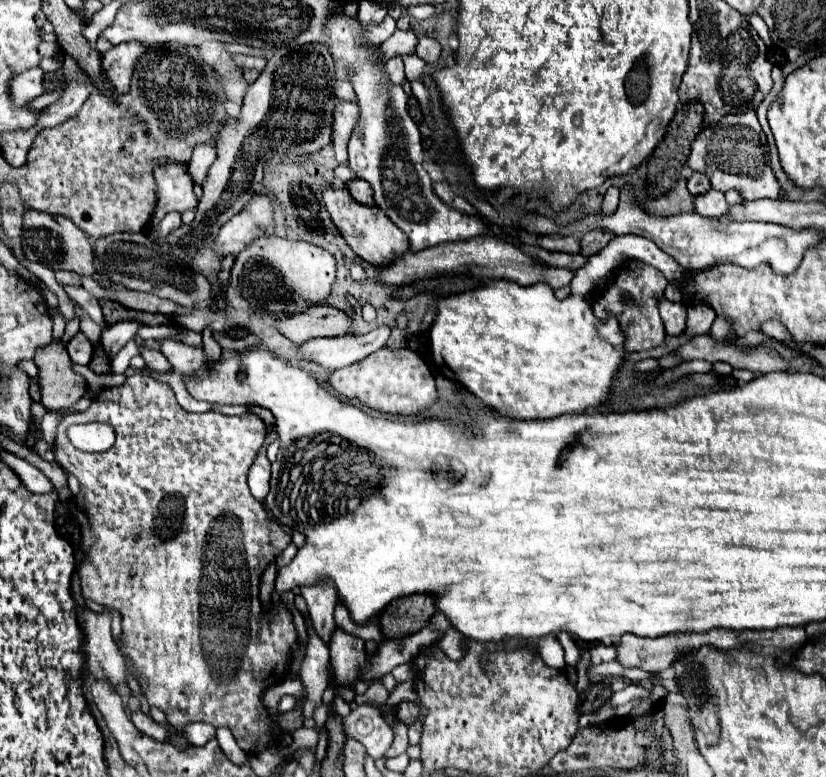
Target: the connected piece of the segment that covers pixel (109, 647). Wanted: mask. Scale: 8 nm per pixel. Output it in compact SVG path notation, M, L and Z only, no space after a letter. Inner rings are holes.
M77 606L77 614L79 625L83 626L83 632L87 634L83 652L85 652L91 676L101 676L101 678L109 676L109 682L113 686L117 686L119 682L127 682L125 660L123 660L123 656L121 656L121 652L119 652L119 648L117 648L112 635L111 616L109 616L109 612L95 612L95 610L87 608L87 606Z

